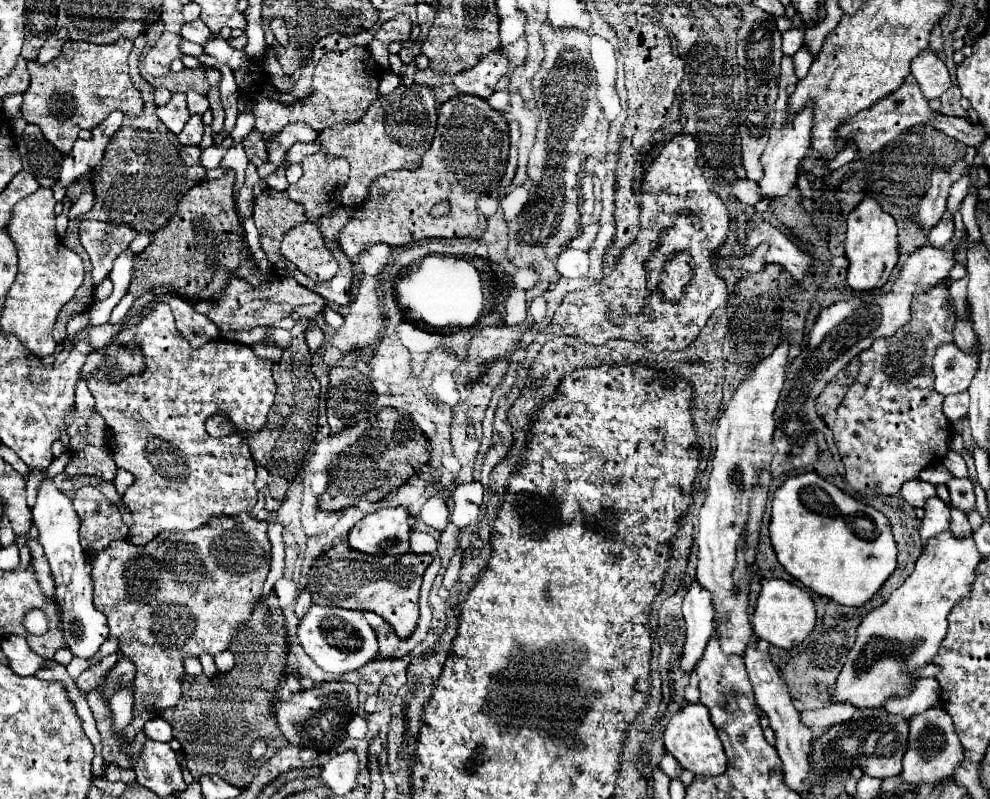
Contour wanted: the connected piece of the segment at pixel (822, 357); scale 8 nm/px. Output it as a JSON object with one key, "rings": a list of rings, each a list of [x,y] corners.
{"rings":[[[947,242],[941,248],[935,248],[931,244],[915,250],[905,266],[901,268],[901,274],[895,282],[895,288],[887,294],[863,294],[855,296],[849,302],[835,302],[833,306],[825,308],[815,322],[807,352],[801,352],[793,364],[787,370],[785,386],[779,396],[779,404],[775,410],[775,436],[773,436],[773,446],[775,446],[775,456],[771,464],[773,478],[797,470],[797,468],[807,468],[813,462],[817,462],[817,442],[815,442],[815,432],[813,432],[813,422],[817,420],[815,414],[815,398],[819,392],[823,392],[825,384],[837,376],[841,368],[845,368],[859,352],[867,350],[873,340],[893,336],[893,332],[911,318],[911,300],[915,290],[925,290],[929,286],[939,284],[943,278],[947,278],[949,270],[955,264],[955,250],[957,242]]]}

